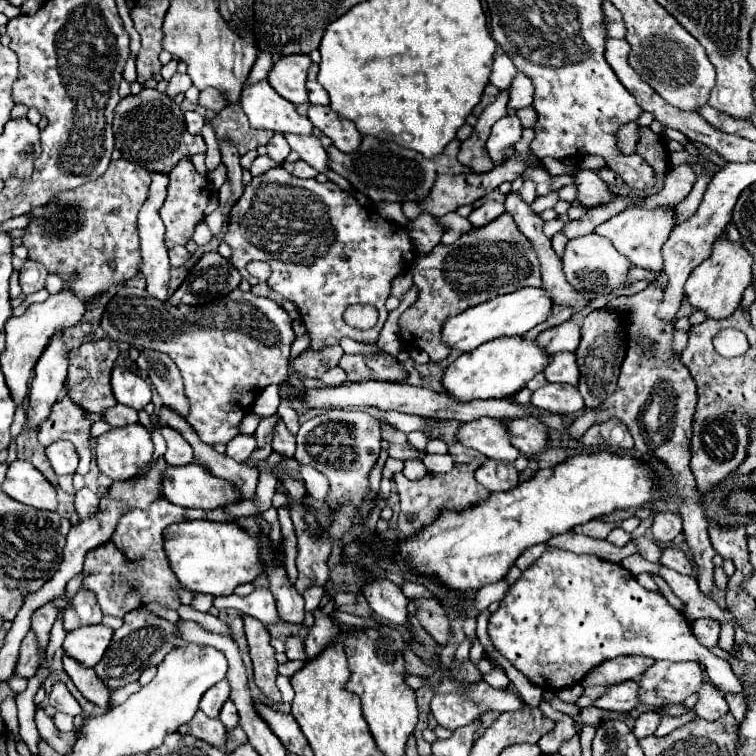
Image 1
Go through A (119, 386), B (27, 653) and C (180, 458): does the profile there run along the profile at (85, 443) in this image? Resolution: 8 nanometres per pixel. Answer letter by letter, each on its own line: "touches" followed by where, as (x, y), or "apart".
A: apart
B: apart
C: apart

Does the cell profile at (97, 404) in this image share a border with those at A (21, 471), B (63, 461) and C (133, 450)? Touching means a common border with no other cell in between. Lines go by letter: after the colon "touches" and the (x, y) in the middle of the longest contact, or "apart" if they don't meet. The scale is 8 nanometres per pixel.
A: apart
B: apart
C: apart

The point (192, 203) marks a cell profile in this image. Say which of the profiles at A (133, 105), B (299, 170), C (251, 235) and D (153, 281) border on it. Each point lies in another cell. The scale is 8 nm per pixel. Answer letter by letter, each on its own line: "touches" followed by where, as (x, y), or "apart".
A: touches (177, 163)
B: apart
C: apart
D: touches (160, 214)

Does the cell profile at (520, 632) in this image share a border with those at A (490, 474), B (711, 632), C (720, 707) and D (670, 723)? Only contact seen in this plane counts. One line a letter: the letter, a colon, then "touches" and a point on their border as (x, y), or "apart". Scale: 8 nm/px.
A: apart
B: touches (697, 639)
C: touches (716, 686)
D: apart

